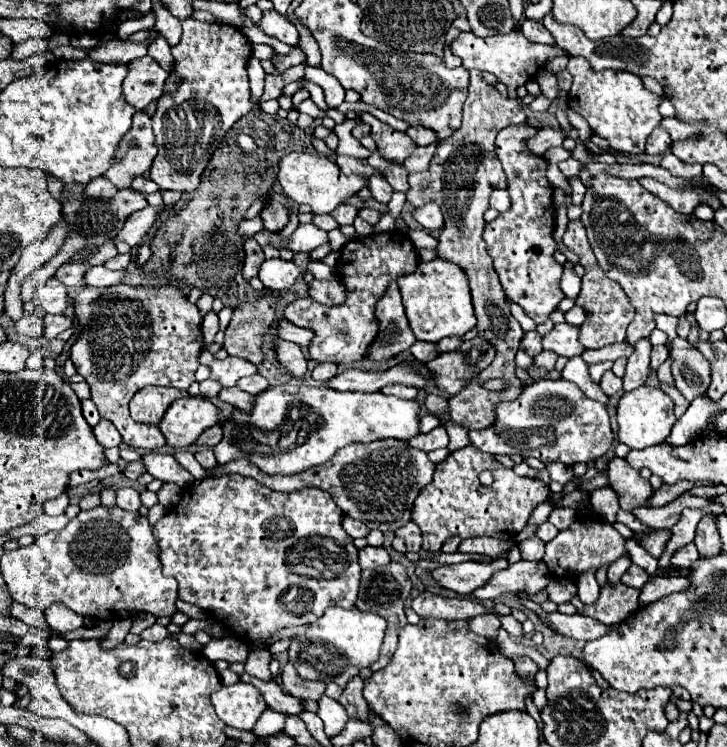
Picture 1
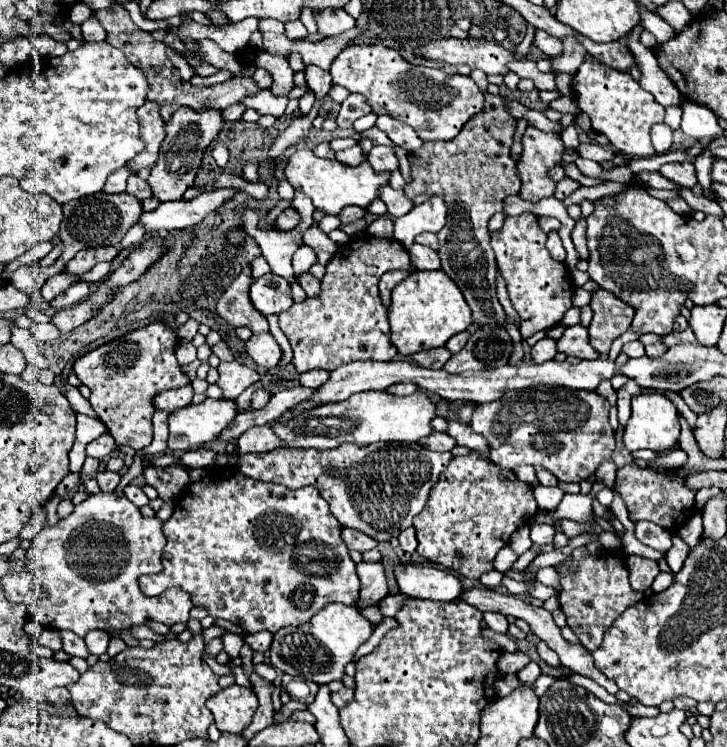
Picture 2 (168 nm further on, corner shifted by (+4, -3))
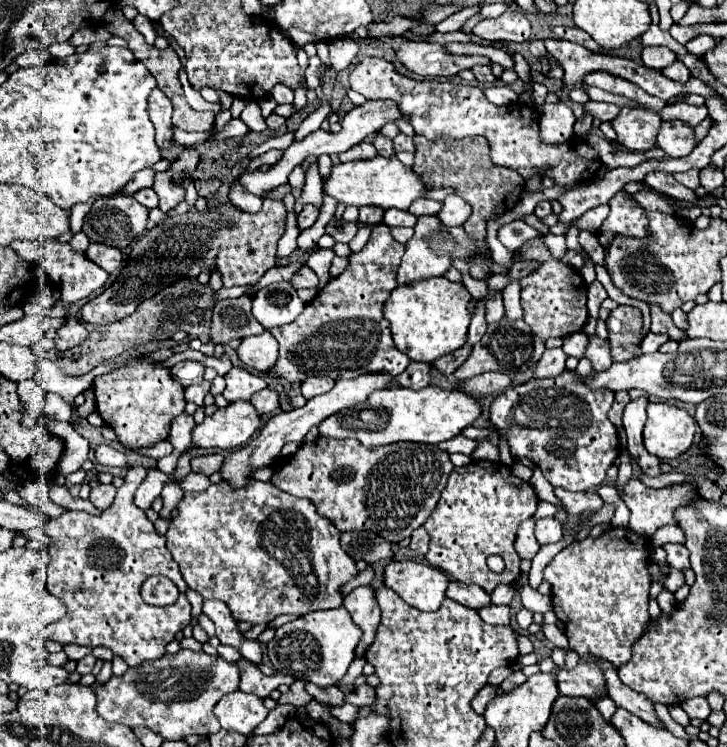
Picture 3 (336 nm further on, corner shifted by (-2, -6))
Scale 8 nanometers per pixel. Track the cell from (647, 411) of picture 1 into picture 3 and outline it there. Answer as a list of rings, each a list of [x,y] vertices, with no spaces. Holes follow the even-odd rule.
[[[648,403],[648,419],[644,425],[644,447],[658,459],[674,459],[684,453],[694,439],[696,423],[686,409],[670,403]]]

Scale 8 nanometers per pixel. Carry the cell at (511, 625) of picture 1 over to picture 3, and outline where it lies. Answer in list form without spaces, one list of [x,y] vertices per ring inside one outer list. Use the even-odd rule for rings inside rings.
[[[490,605],[480,611],[480,617],[490,625],[510,625],[510,607],[508,605]]]

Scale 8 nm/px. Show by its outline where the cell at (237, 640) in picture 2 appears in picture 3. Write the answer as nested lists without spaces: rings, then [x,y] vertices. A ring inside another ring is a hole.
[[[240,659],[238,661],[238,669],[240,669],[240,691],[248,691],[248,693],[256,693],[260,699],[268,697],[278,685],[286,684],[291,686],[295,678],[289,675],[264,675],[258,667],[254,667],[254,663],[250,663],[248,659]]]

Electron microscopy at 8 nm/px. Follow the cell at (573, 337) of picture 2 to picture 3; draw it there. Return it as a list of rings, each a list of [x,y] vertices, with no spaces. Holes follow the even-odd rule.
[[[586,335],[586,337],[588,337],[588,347],[584,351],[584,357],[592,363],[596,371],[604,371],[612,363],[608,341],[600,339],[598,335]]]

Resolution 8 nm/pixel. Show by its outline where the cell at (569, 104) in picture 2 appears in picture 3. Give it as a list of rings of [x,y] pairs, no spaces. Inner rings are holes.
[[[588,101],[582,105],[586,113],[590,113],[594,119],[600,119],[600,121],[610,121],[618,115],[620,107],[618,105],[610,105],[610,103],[596,103],[596,101]]]

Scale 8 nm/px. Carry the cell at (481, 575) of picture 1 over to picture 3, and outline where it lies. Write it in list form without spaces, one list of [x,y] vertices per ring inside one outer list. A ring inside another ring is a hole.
[[[392,561],[384,569],[384,581],[386,587],[394,589],[406,603],[420,611],[438,611],[442,607],[442,601],[446,599],[446,589],[448,589],[448,575],[432,565],[422,565],[414,561]]]

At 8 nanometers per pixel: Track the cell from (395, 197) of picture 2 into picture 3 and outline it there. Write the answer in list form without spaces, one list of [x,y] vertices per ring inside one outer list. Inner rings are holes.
[[[416,199],[408,207],[408,211],[412,215],[416,215],[416,217],[420,217],[420,215],[436,215],[440,209],[442,209],[442,203],[440,201],[432,201],[432,199]]]

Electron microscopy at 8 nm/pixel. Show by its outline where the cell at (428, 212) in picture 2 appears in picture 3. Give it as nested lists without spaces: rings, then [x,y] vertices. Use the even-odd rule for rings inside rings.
[[[448,195],[436,217],[440,219],[442,227],[450,229],[450,227],[460,227],[468,219],[468,215],[470,215],[470,205],[458,195]]]

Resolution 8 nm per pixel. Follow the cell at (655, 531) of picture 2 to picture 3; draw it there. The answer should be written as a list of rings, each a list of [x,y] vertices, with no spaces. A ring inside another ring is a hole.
[[[666,543],[666,545],[662,545],[662,549],[668,553],[666,559],[668,559],[668,563],[672,567],[676,567],[676,569],[690,567],[690,563],[688,563],[688,549],[686,547],[676,545],[676,543]]]

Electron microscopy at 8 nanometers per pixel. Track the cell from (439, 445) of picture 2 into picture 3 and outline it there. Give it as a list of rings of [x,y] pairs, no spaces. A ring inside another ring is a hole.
[[[458,435],[458,437],[454,437],[454,439],[448,439],[448,441],[442,443],[442,449],[444,449],[446,453],[464,453],[464,455],[472,455],[474,447],[476,447],[476,441],[466,439],[466,437],[462,437],[462,435]]]

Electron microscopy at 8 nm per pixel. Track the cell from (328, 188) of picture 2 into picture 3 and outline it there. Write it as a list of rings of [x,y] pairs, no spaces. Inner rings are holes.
[[[376,155],[370,161],[352,161],[352,163],[338,163],[332,165],[332,171],[328,177],[322,177],[322,189],[326,195],[334,197],[336,203],[344,205],[376,205],[382,209],[408,209],[414,199],[422,195],[426,185],[418,179],[418,175],[410,169],[404,167],[396,157],[390,157],[388,161]]]

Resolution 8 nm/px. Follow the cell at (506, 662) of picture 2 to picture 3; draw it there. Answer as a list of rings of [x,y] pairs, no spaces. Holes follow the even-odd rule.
[[[498,667],[498,669],[494,669],[492,673],[490,673],[490,677],[488,677],[488,683],[490,685],[500,685],[506,677],[510,677],[514,671],[512,671],[512,667]]]

